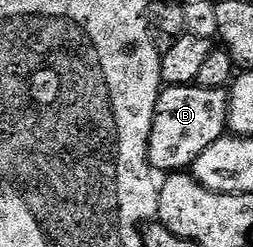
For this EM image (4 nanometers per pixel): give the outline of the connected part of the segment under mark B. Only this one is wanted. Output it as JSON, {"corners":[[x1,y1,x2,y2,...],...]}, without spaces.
{"corners":[[189,84,164,87,157,98,153,130,149,134,149,162,159,174,179,174,190,169,202,152,209,150,228,131,227,88,201,88]]}

